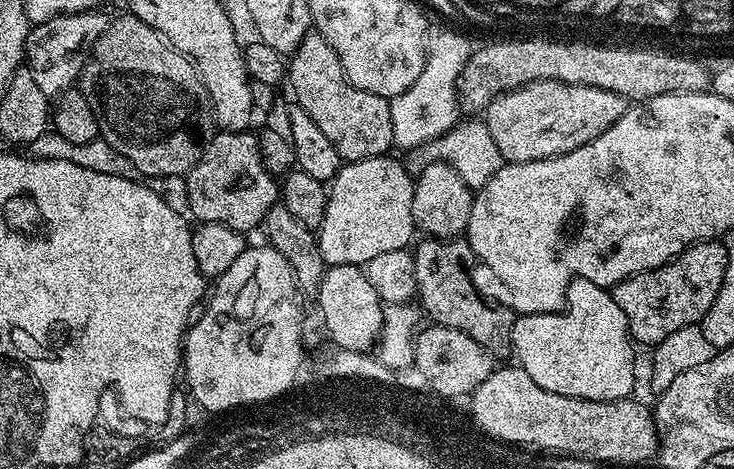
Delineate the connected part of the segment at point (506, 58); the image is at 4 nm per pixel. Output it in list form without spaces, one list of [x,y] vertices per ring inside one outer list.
[[[526,43],[503,44],[499,47],[488,48],[480,52],[464,73],[463,100],[468,106],[468,114],[478,114],[479,106],[492,96],[497,89],[508,88],[509,85],[520,83],[522,80],[539,76],[541,80],[561,80],[566,84],[582,84],[594,86],[601,84],[605,90],[624,97],[629,102],[649,100],[651,96],[661,96],[667,92],[703,92],[709,87],[708,79],[696,64],[690,62],[686,54],[677,54],[673,51],[669,55],[659,55],[653,52],[610,52],[608,49],[587,47],[564,47],[561,43]]]

